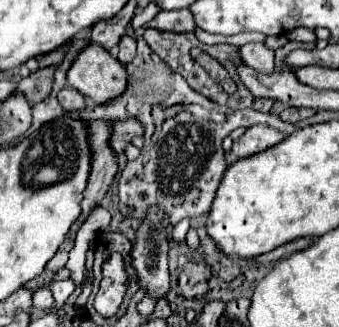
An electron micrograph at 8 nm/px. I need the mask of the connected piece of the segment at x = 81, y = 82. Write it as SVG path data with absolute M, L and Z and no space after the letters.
M89 44L67 72L69 86L91 98L95 104L107 104L127 88L127 72L103 46Z

